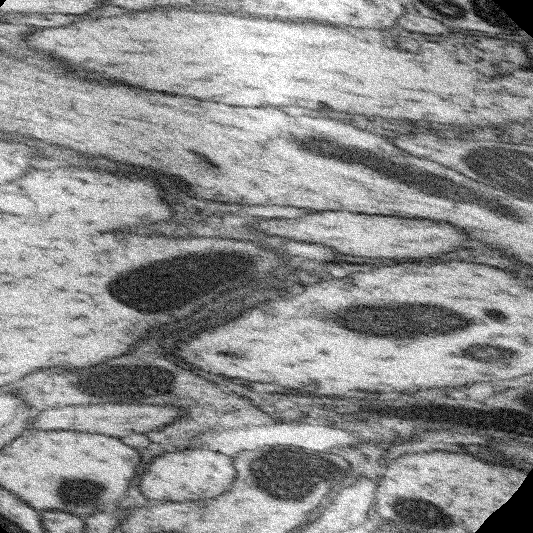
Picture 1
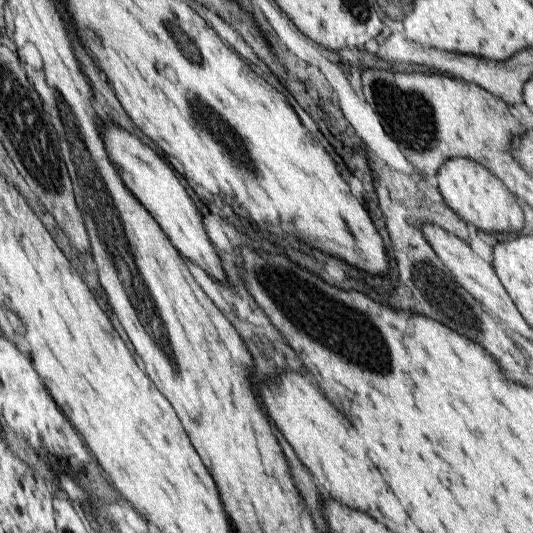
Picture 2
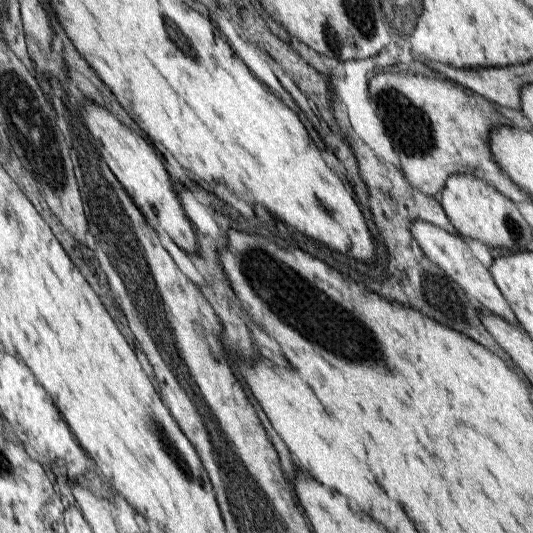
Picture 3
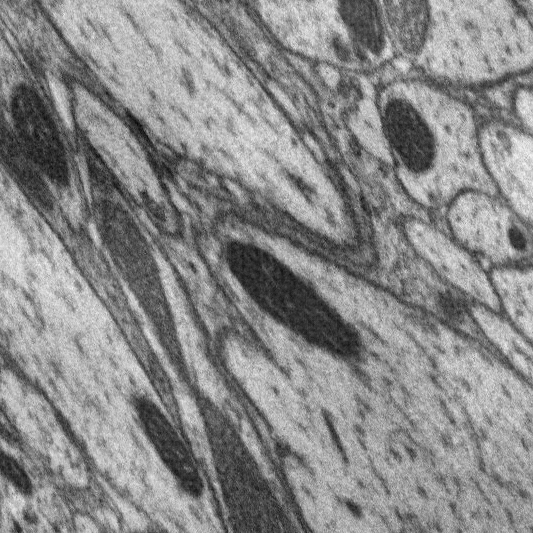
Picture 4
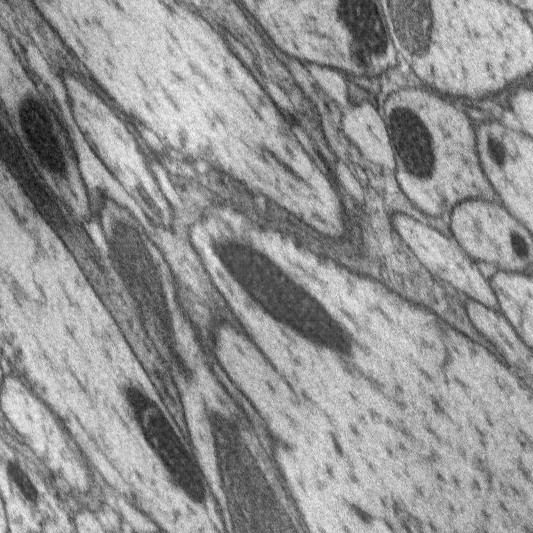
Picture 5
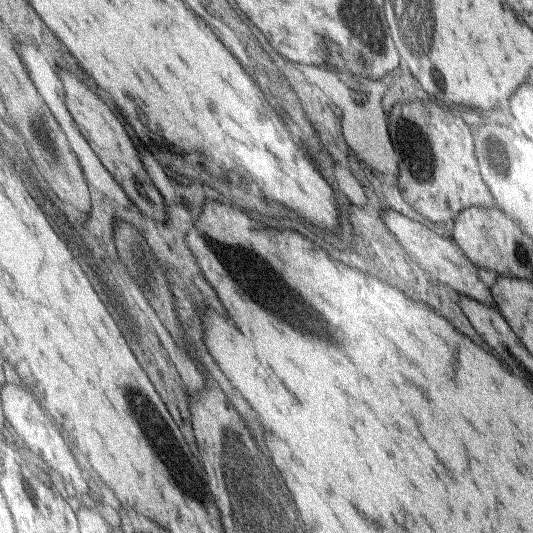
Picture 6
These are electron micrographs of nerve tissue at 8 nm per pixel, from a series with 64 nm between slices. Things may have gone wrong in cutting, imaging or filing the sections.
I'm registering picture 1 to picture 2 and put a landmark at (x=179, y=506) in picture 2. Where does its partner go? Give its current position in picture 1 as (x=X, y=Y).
(x=144, y=43)

